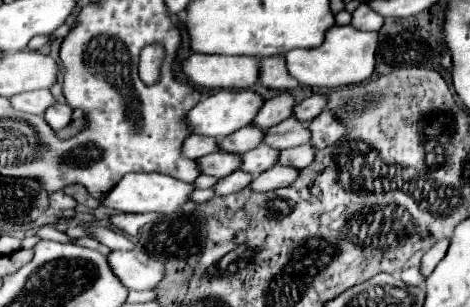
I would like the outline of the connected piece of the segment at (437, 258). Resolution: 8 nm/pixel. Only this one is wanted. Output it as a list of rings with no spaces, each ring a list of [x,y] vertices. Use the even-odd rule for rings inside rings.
[[[441,238],[441,240],[437,240],[437,242],[423,254],[423,260],[421,260],[421,272],[423,272],[423,276],[429,276],[429,274],[431,274],[431,270],[443,260],[447,248],[449,248],[449,240],[447,240],[447,238]]]

